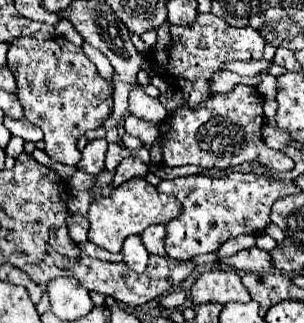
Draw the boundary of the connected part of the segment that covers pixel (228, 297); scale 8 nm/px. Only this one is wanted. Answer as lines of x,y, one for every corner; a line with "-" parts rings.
207,270
191,288
193,304
201,302
249,302
251,296
235,270

